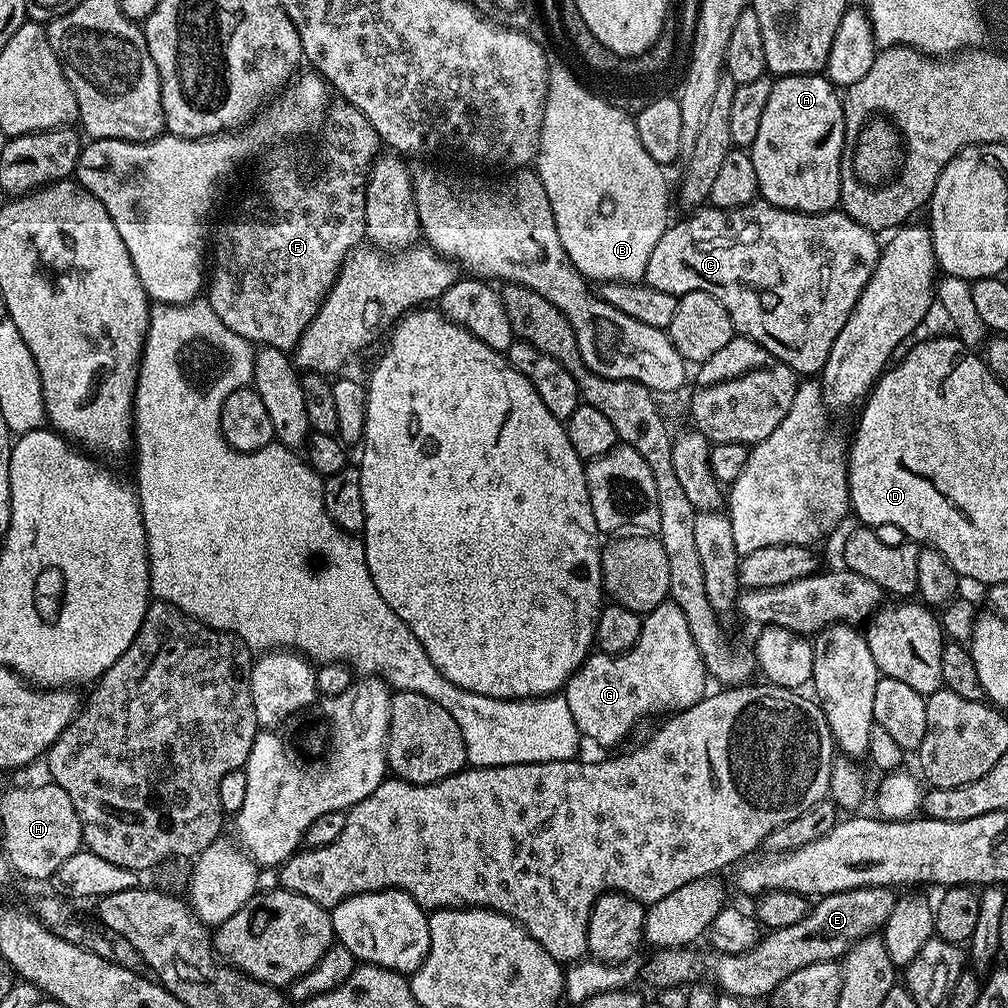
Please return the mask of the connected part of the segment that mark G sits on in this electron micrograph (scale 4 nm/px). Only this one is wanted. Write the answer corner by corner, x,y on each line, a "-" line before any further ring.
673,602
659,604
650,614
650,619
642,626
642,634
638,634
638,642
630,650
620,656
607,656
605,652
597,651
589,655
580,665
579,670
568,679
562,689
566,698
566,706
570,706
570,714
574,717
574,726
578,726
581,737
585,741
593,740
604,748
612,748
620,744
632,732
632,727
639,720
652,716
655,712
672,714
694,706
704,699
710,675
704,668
702,654
694,644
694,637
690,634
686,615

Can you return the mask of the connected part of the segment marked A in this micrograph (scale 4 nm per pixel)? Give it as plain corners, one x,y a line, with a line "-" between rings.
824,74
811,76
781,76
773,83
770,99
766,102
766,110
762,114
762,123
758,126
758,138
754,138
750,155
754,162
754,174
758,178
759,199
775,208
785,208
791,212
830,212
840,203
840,159
844,149
844,101
835,84

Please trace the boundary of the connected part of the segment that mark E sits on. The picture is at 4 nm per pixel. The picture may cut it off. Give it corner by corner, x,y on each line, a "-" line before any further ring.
855,888
822,896
809,907
802,922
771,929
757,940
754,947
742,954
722,954
708,950
703,956
695,952
697,949
692,946
653,951
653,956
644,964
644,980
652,990
659,990
691,986
708,975
707,979
721,993
748,1002
755,996
771,997
777,986
790,978
790,974
794,974
794,970
802,970
802,966
814,966
814,962
839,961
853,944
879,933
890,918
890,910
894,910
897,899
897,893
891,888

